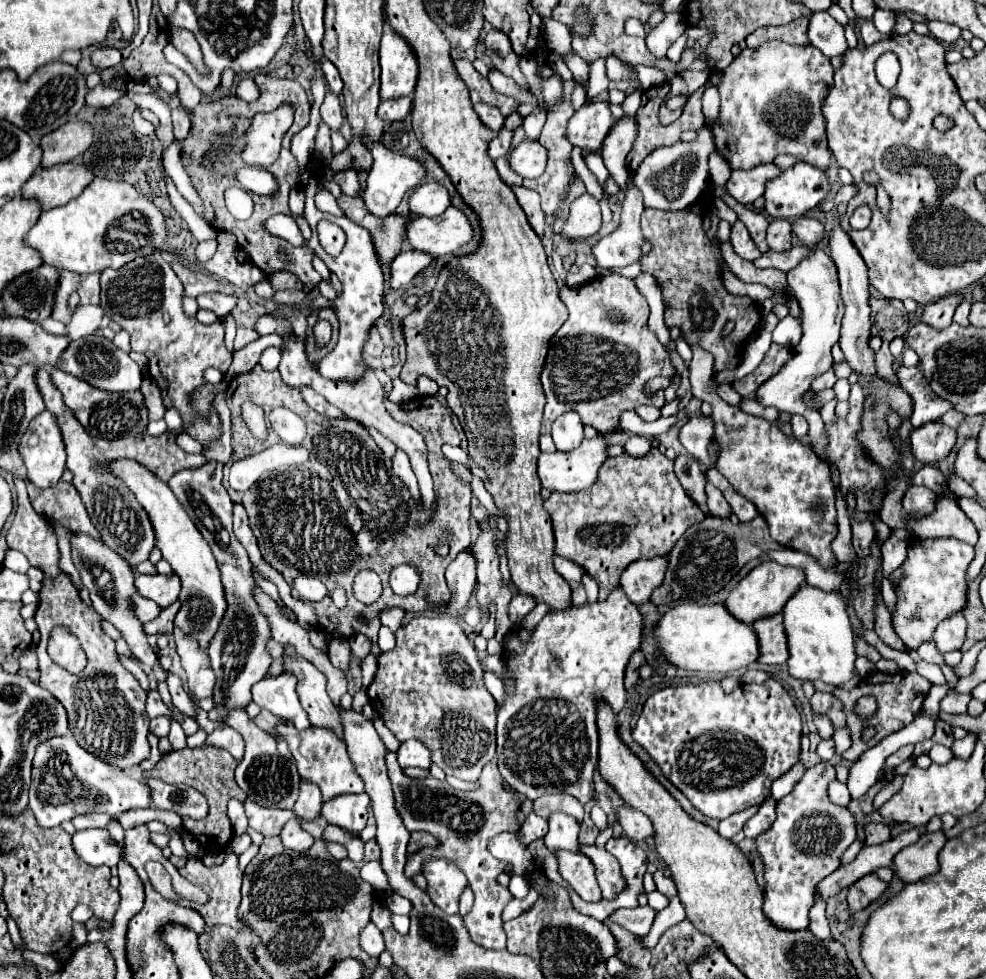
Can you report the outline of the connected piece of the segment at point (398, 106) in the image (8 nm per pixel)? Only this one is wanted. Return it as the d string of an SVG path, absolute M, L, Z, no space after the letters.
M400 97L400 99L392 99L392 101L382 101L378 107L378 117L382 121L404 121L406 115L410 113L412 107L412 99L410 97Z

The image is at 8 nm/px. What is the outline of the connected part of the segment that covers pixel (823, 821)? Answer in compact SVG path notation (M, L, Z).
M820 763L816 767L810 767L806 775L800 779L800 783L794 787L794 791L778 801L774 825L756 837L756 849L764 861L764 881L766 881L764 915L780 929L798 931L808 927L808 911L814 905L816 883L840 867L840 859L844 851L858 837L854 813L846 807L832 805L832 801L828 799L828 783L834 779L836 779L836 769L830 763Z

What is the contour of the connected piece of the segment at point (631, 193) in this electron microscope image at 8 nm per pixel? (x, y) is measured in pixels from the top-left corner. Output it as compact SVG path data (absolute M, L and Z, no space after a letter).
M632 175L628 177L624 195L626 197L622 201L622 221L618 229L614 229L592 247L597 264L602 268L624 267L642 257L640 245L644 237L640 231L640 215L644 211L644 203L640 201L636 185L632 185Z

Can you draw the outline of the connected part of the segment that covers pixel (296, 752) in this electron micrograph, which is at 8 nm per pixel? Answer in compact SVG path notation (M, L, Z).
M280 723L276 727L276 731L280 737L286 737L290 751L292 751L292 759L298 767L302 781L318 785L322 791L324 803L338 797L338 795L364 793L364 781L356 775L344 741L338 739L334 733L330 733L328 729L320 729L320 727L310 727L306 731L298 731L292 723Z

